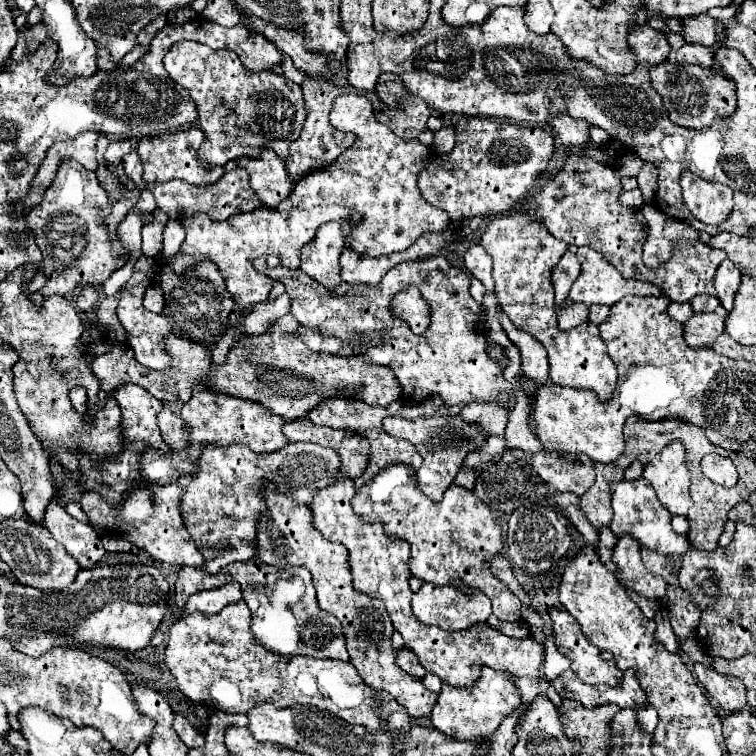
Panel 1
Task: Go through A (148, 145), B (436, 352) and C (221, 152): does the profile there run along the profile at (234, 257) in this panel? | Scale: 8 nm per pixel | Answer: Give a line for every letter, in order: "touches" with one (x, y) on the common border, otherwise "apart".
A: apart
B: touches (258, 271)
C: apart

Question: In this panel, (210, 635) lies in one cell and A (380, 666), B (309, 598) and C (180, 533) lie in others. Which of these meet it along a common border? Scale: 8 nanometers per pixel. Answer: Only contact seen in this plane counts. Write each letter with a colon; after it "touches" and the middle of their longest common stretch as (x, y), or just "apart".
A: touches (379, 689)
B: touches (299, 654)
C: apart

